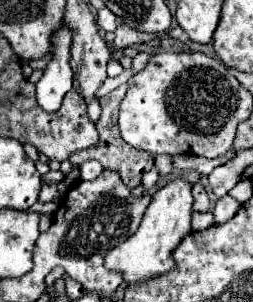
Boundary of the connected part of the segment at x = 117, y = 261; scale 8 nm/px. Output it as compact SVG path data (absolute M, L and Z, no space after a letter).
M172 180L164 188L160 188L150 206L144 212L144 220L134 236L130 236L126 242L118 244L106 254L106 268L110 272L122 274L122 280L126 284L146 284L148 280L162 276L176 268L174 264L174 248L182 242L186 234L190 234L190 218L192 218L192 186L186 180Z

